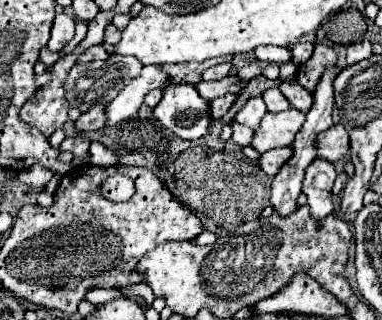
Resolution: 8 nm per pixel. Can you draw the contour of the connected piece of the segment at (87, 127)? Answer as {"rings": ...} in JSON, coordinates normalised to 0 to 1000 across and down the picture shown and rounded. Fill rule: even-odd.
{"rings":[[[243,328],[243,341],[233,341],[228,353],[217,353],[196,378],[196,403],[207,416],[254,409],[254,403],[270,403],[270,391],[275,391],[275,328]]]}

